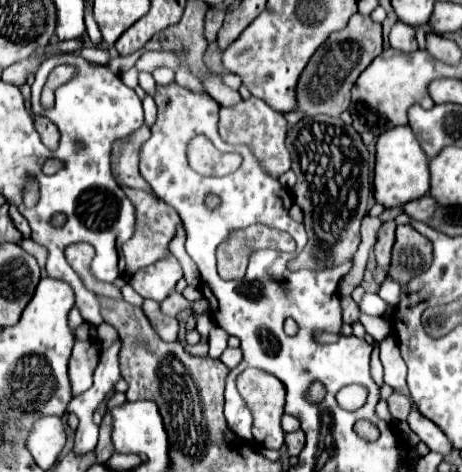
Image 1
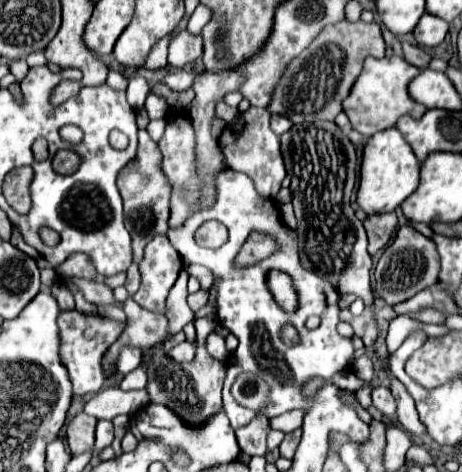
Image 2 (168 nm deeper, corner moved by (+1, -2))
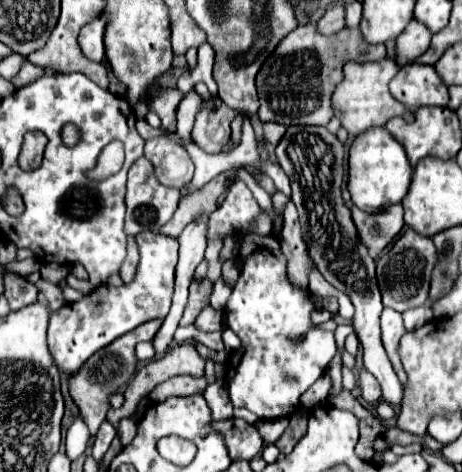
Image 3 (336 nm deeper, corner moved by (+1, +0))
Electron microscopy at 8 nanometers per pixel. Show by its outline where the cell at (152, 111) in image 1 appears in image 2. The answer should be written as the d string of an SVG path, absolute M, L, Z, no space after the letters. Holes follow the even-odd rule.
M162 118L162 120L150 120L150 124L148 124L148 134L152 136L152 140L154 142L158 142L158 138L162 138L162 134L164 134L164 126L166 126L166 120Z

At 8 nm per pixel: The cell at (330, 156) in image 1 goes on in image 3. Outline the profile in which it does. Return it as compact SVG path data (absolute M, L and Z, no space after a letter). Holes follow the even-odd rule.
M290 126L276 146L276 158L292 186L292 202L300 212L302 236L308 244L308 252L320 270L320 274L340 292L348 294L356 312L352 318L354 332L362 346L364 368L380 382L386 402L400 404L402 384L388 360L388 354L380 340L380 312L382 300L376 284L376 264L368 256L366 246L358 240L350 210L344 206L340 186L348 176L348 156L342 142L322 126Z

